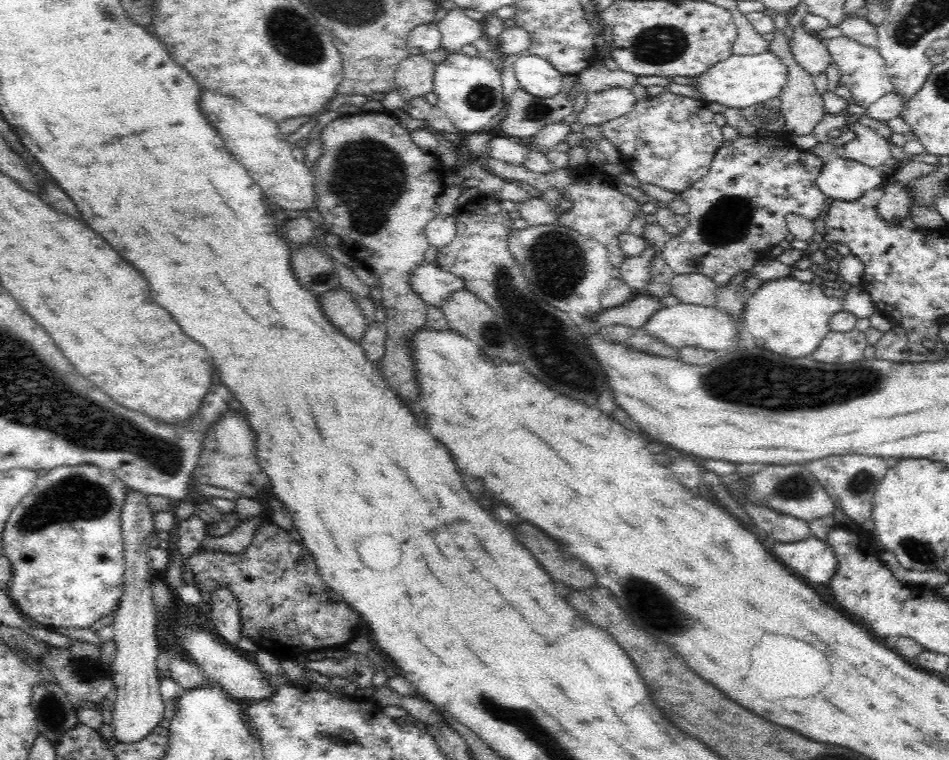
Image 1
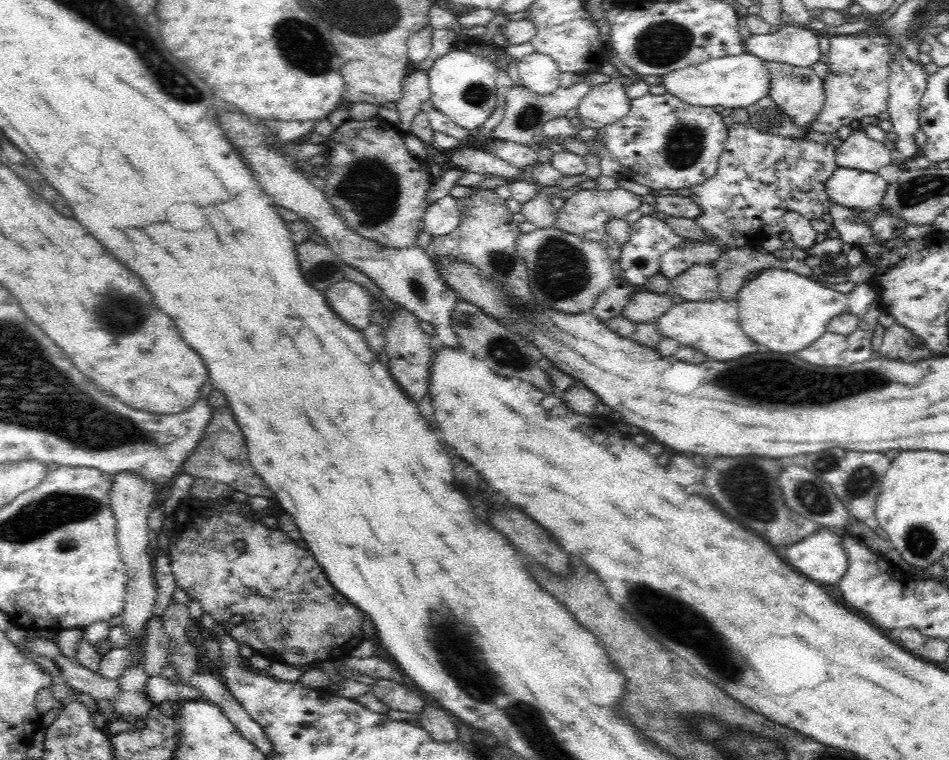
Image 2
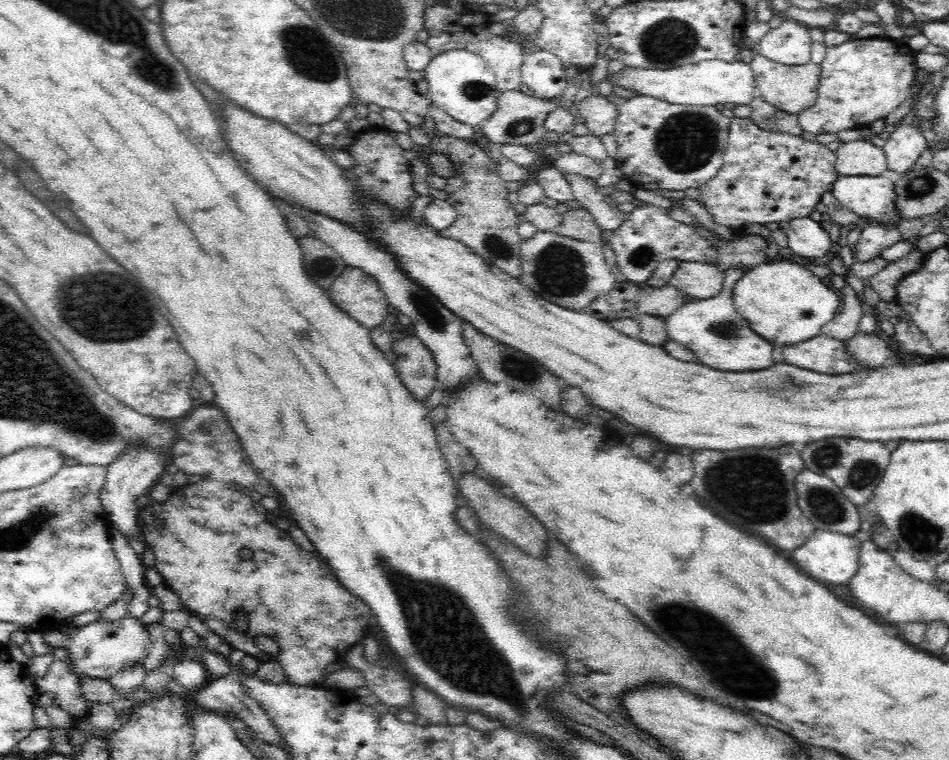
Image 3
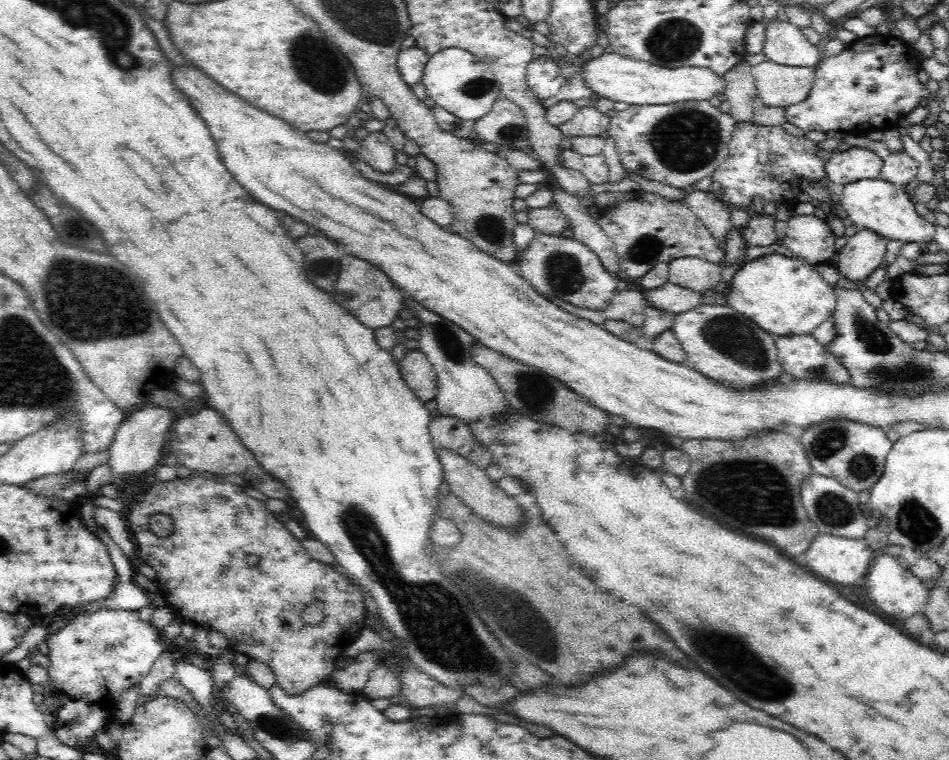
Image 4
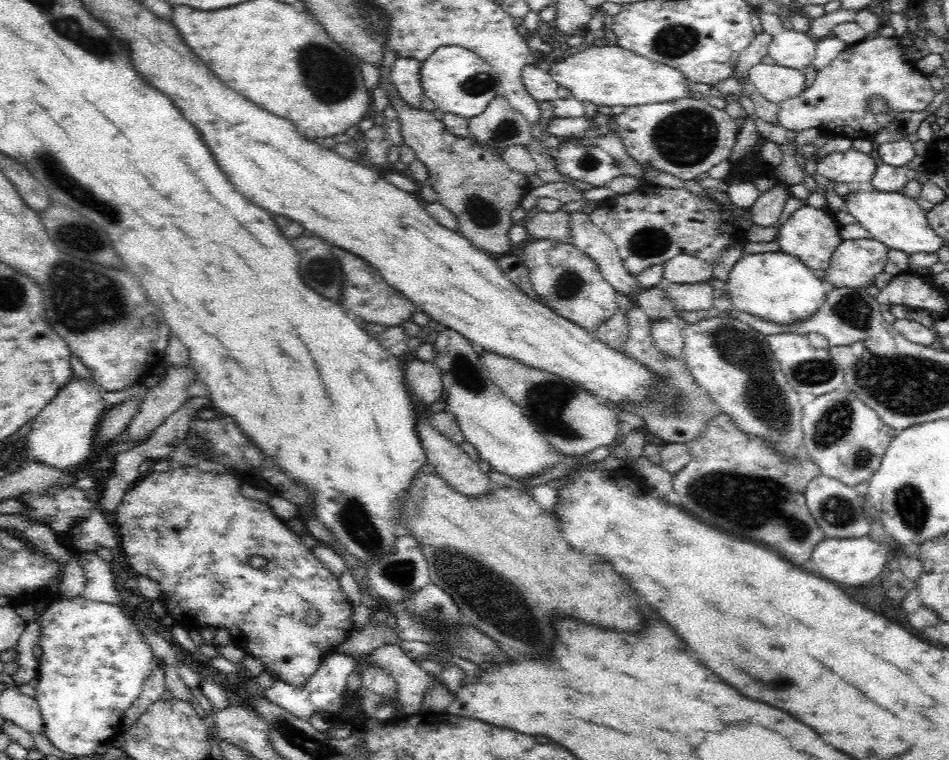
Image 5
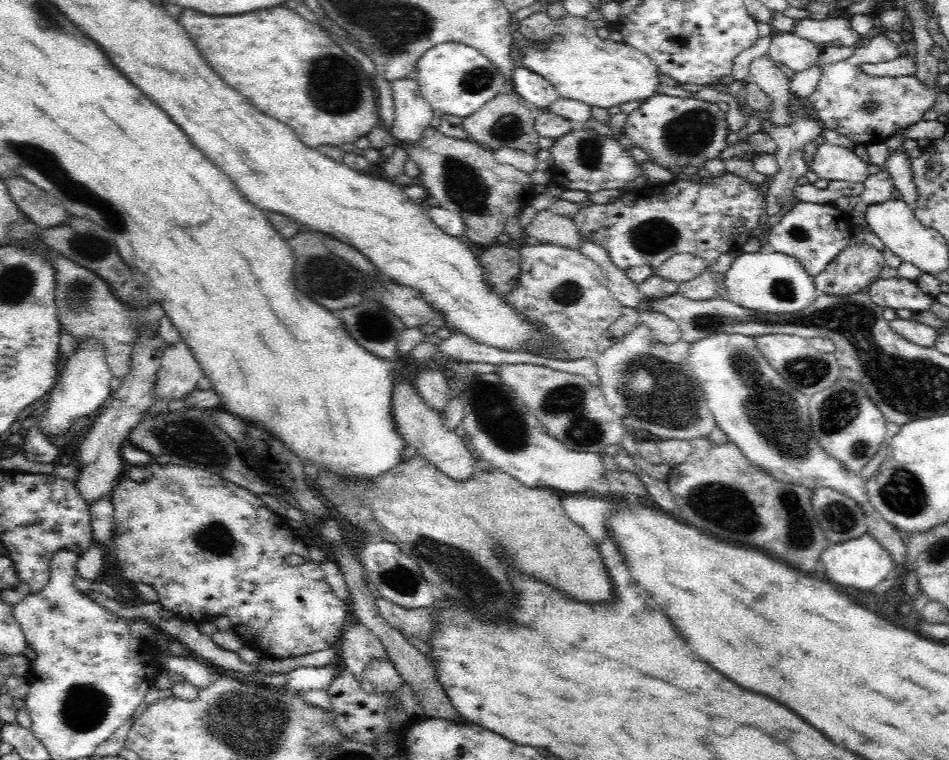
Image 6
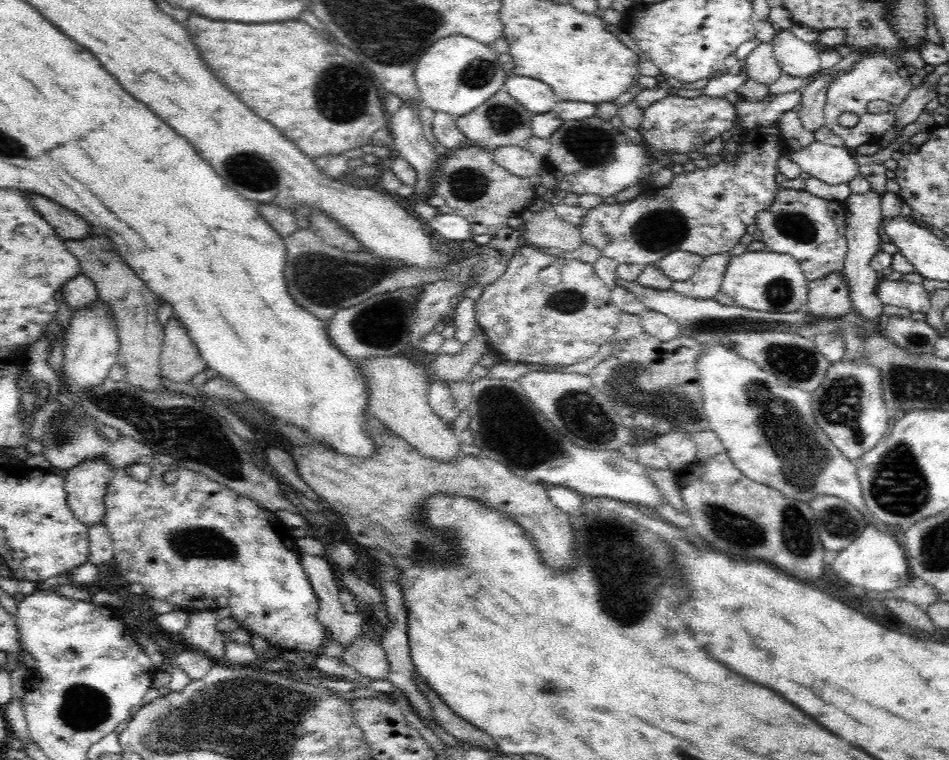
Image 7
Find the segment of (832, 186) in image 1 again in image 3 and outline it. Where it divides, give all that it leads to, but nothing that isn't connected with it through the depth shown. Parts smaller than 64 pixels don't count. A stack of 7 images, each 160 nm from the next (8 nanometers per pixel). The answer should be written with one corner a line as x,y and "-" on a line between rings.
840,175
830,191
840,204
869,222
896,226
902,222
895,214
895,184
886,177

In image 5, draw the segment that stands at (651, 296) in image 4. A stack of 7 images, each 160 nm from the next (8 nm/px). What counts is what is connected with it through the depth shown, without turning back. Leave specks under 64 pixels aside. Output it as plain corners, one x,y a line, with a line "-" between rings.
664,279
659,285
677,310
696,312
696,310
708,310
713,307
712,291
714,289
708,282
676,284

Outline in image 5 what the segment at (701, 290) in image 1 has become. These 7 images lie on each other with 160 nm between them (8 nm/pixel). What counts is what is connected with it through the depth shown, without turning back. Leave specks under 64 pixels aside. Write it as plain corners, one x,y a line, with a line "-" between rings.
680,254
664,264
664,278
676,284
696,284
713,278
713,263
688,254

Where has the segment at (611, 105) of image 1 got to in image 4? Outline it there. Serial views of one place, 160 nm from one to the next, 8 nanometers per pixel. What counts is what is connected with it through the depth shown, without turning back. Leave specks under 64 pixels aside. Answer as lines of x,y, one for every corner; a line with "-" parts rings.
584,106
580,108
577,114
558,128
562,131
562,136
598,136
606,132
610,126
611,113
600,112
594,106

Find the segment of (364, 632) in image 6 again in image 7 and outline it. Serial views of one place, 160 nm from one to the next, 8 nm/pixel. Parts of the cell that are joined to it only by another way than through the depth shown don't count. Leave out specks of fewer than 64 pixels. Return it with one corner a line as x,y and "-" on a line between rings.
301,554
300,563
304,567
304,571
309,576
310,583
314,588
316,598
320,599
320,610
316,614
316,621
320,621
334,640
338,641
344,648
348,648
352,644
352,640
356,640
356,636
362,636
364,632
364,616
361,614
348,613
343,608
342,603
339,601
340,597
340,581
335,574
334,564
331,563
327,557
322,558
318,555

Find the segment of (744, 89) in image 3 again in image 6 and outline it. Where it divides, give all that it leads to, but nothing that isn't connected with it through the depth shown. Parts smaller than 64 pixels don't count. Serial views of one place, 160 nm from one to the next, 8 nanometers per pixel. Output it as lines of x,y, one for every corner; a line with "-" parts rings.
536,12
518,24
518,31
534,43
521,49
524,67
549,80
561,98
607,109
658,95
662,82
656,63
628,44
601,40
597,36
599,24
570,14
552,21
544,12

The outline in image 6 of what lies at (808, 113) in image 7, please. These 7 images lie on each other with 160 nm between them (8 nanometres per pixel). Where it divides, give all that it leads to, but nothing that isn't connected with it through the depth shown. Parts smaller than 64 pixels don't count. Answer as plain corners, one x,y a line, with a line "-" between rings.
810,114
799,116
796,122
788,126
776,125
776,123
772,123
769,119
762,120
761,130
766,132
777,144
776,152
773,155
778,161
779,166
778,172
770,177
769,188
765,192
765,214
768,214
768,216
782,213
780,212
782,204
786,204
788,198
793,195
796,181
801,176
805,176
809,170
808,164
804,161
804,146
808,142
812,142
815,138
818,138
823,129
822,122

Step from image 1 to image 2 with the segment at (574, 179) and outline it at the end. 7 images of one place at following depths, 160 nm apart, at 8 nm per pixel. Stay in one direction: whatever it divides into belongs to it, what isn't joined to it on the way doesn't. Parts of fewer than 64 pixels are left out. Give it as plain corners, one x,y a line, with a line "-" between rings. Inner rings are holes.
461,144
456,152
449,156
449,160
453,168
463,168
478,174
494,174
496,177
500,176
500,178
509,181
514,180
514,178
520,178
524,174
521,168
512,166
512,163
488,153
487,150
468,147
465,144
-
625,189
600,190
580,190
575,192
570,198
565,200
565,205
559,210
553,227
564,232
575,234
583,239
590,239
607,246
608,257
611,261
619,260
621,256
621,244
613,242
606,232
606,222
612,218
624,218
626,214
634,212
640,208
642,199
640,195

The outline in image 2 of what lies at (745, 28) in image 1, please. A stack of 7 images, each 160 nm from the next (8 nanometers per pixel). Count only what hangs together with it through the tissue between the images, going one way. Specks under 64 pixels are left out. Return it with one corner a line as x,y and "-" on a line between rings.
786,25
775,34
752,34
745,53
792,66
814,66
824,49
824,39
807,26

